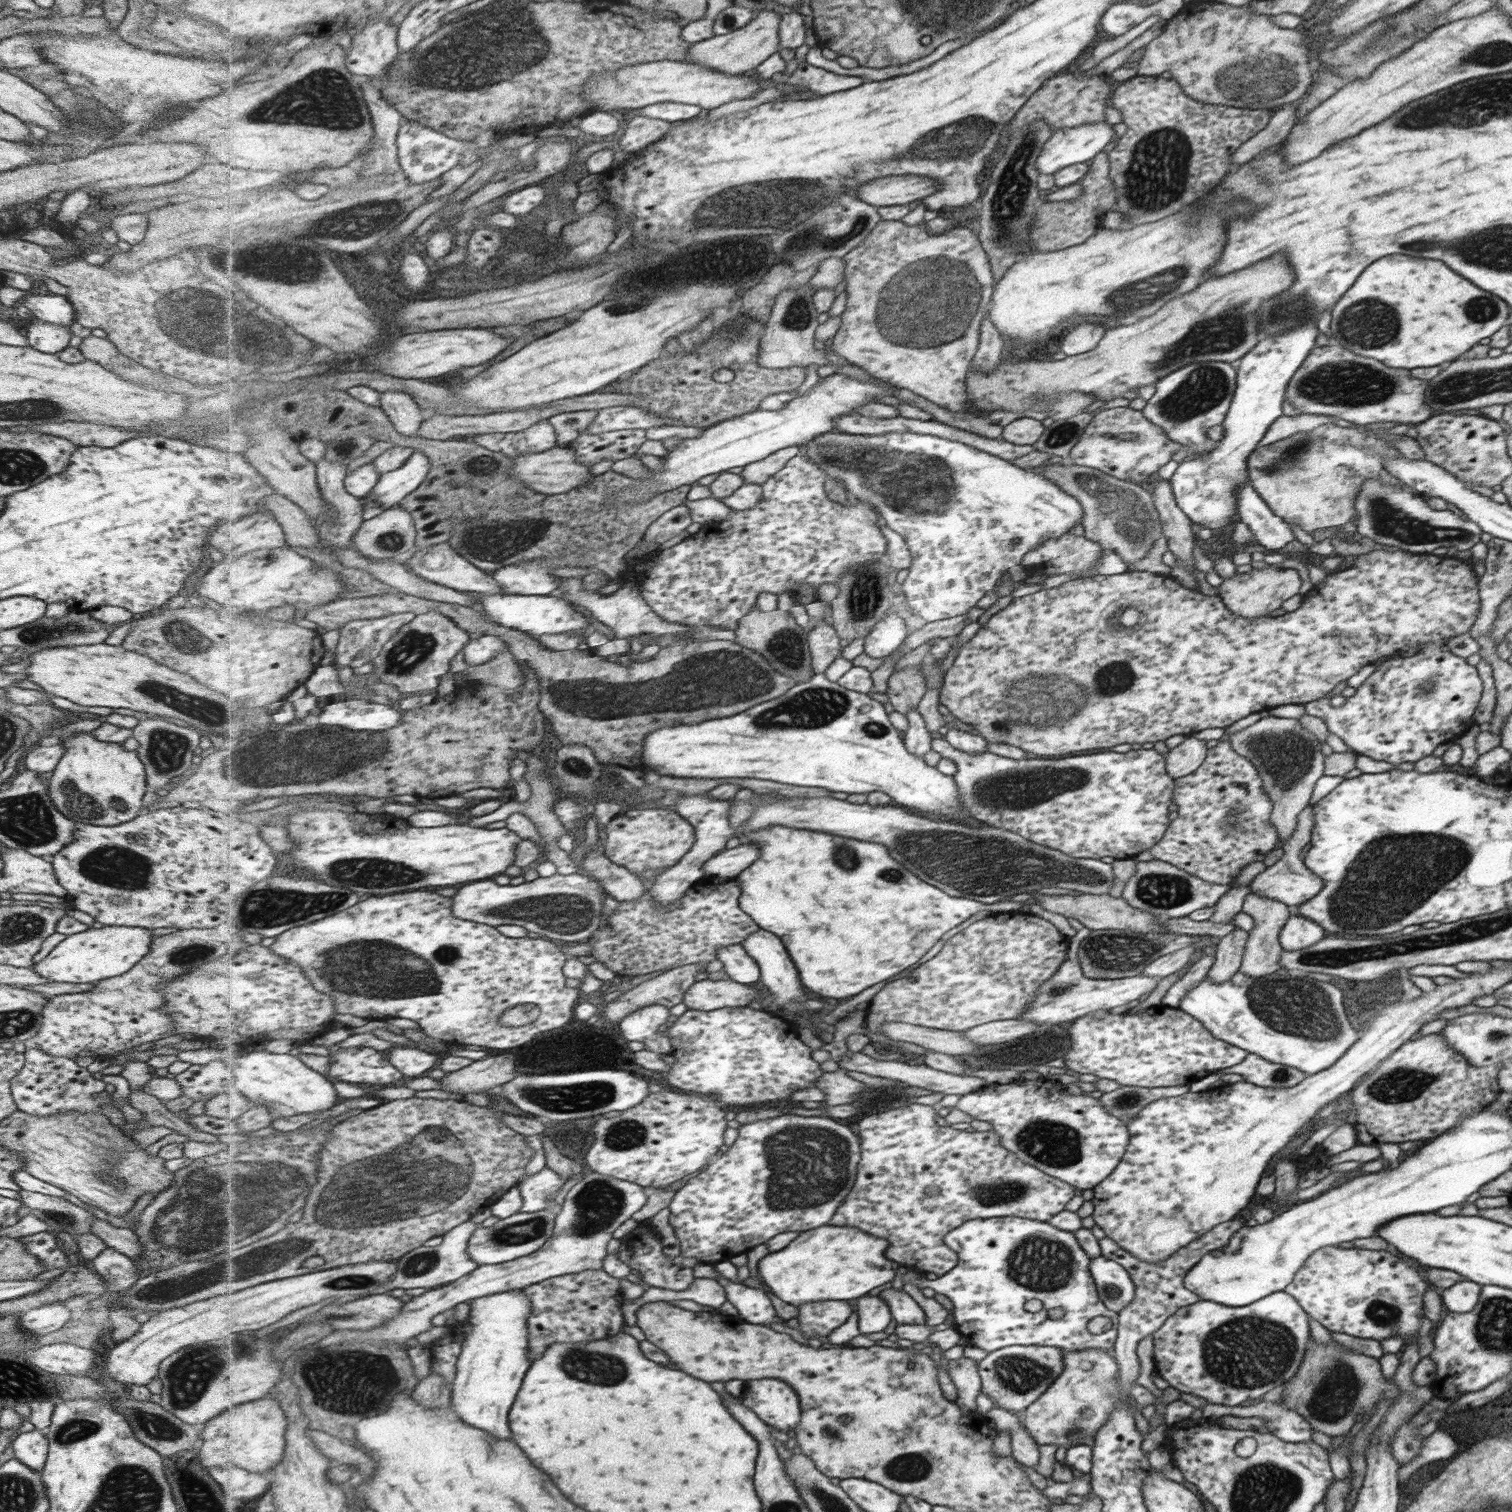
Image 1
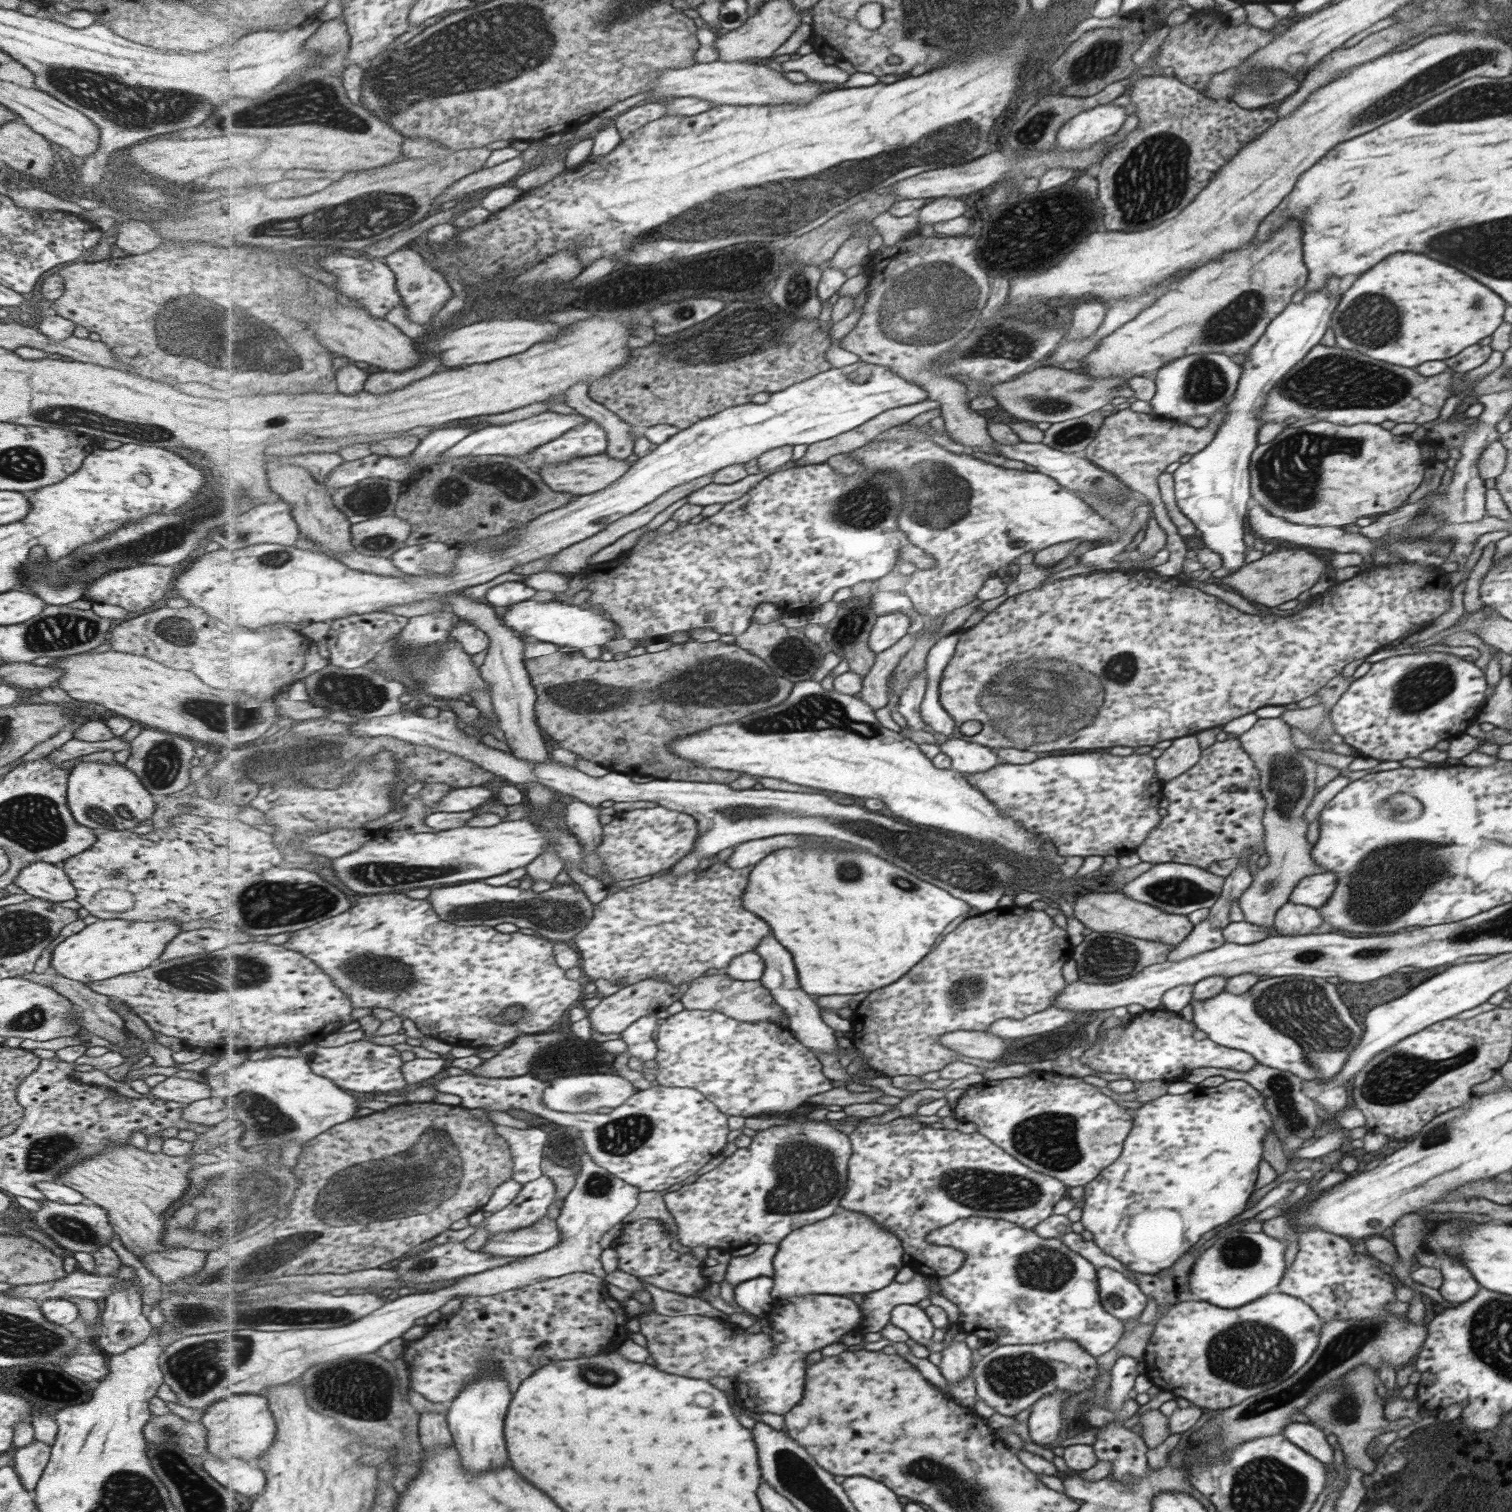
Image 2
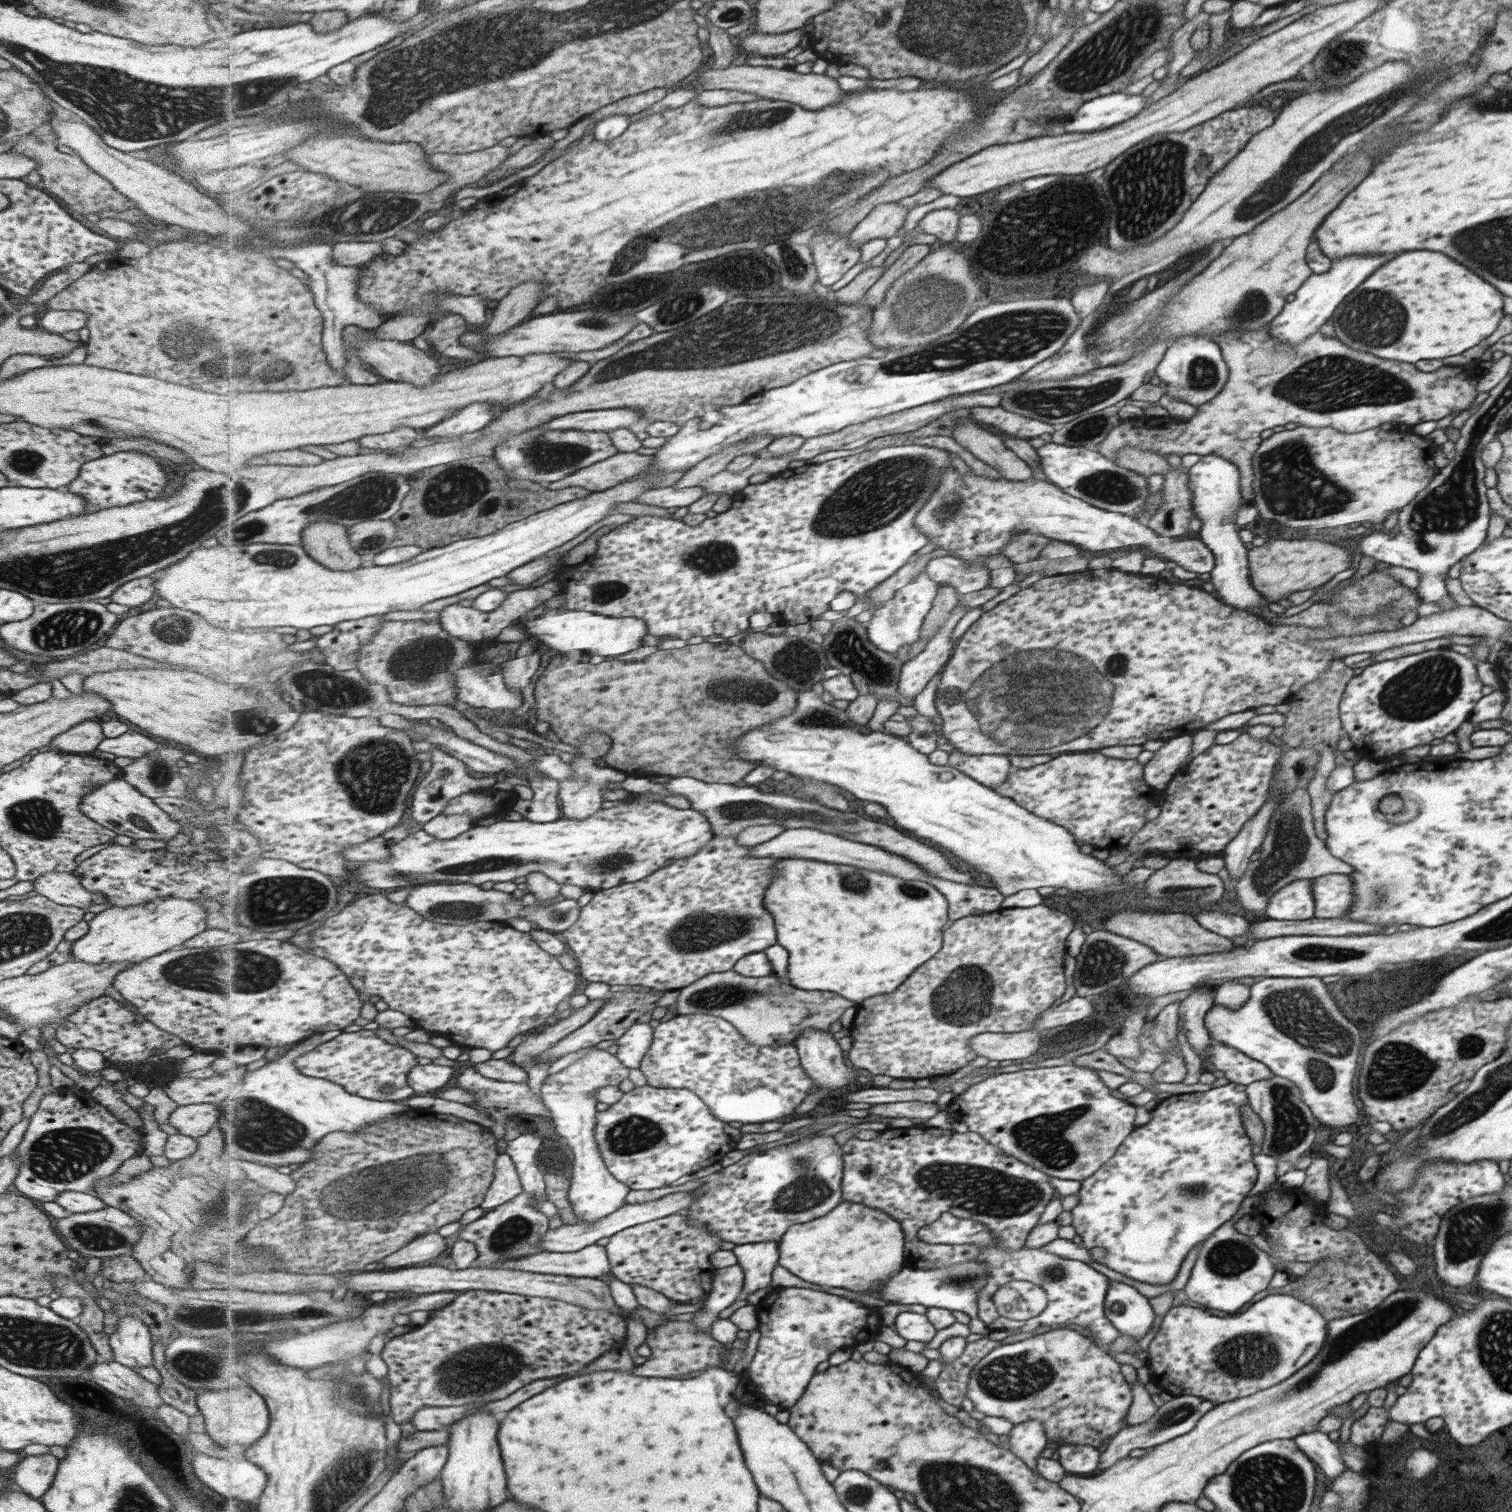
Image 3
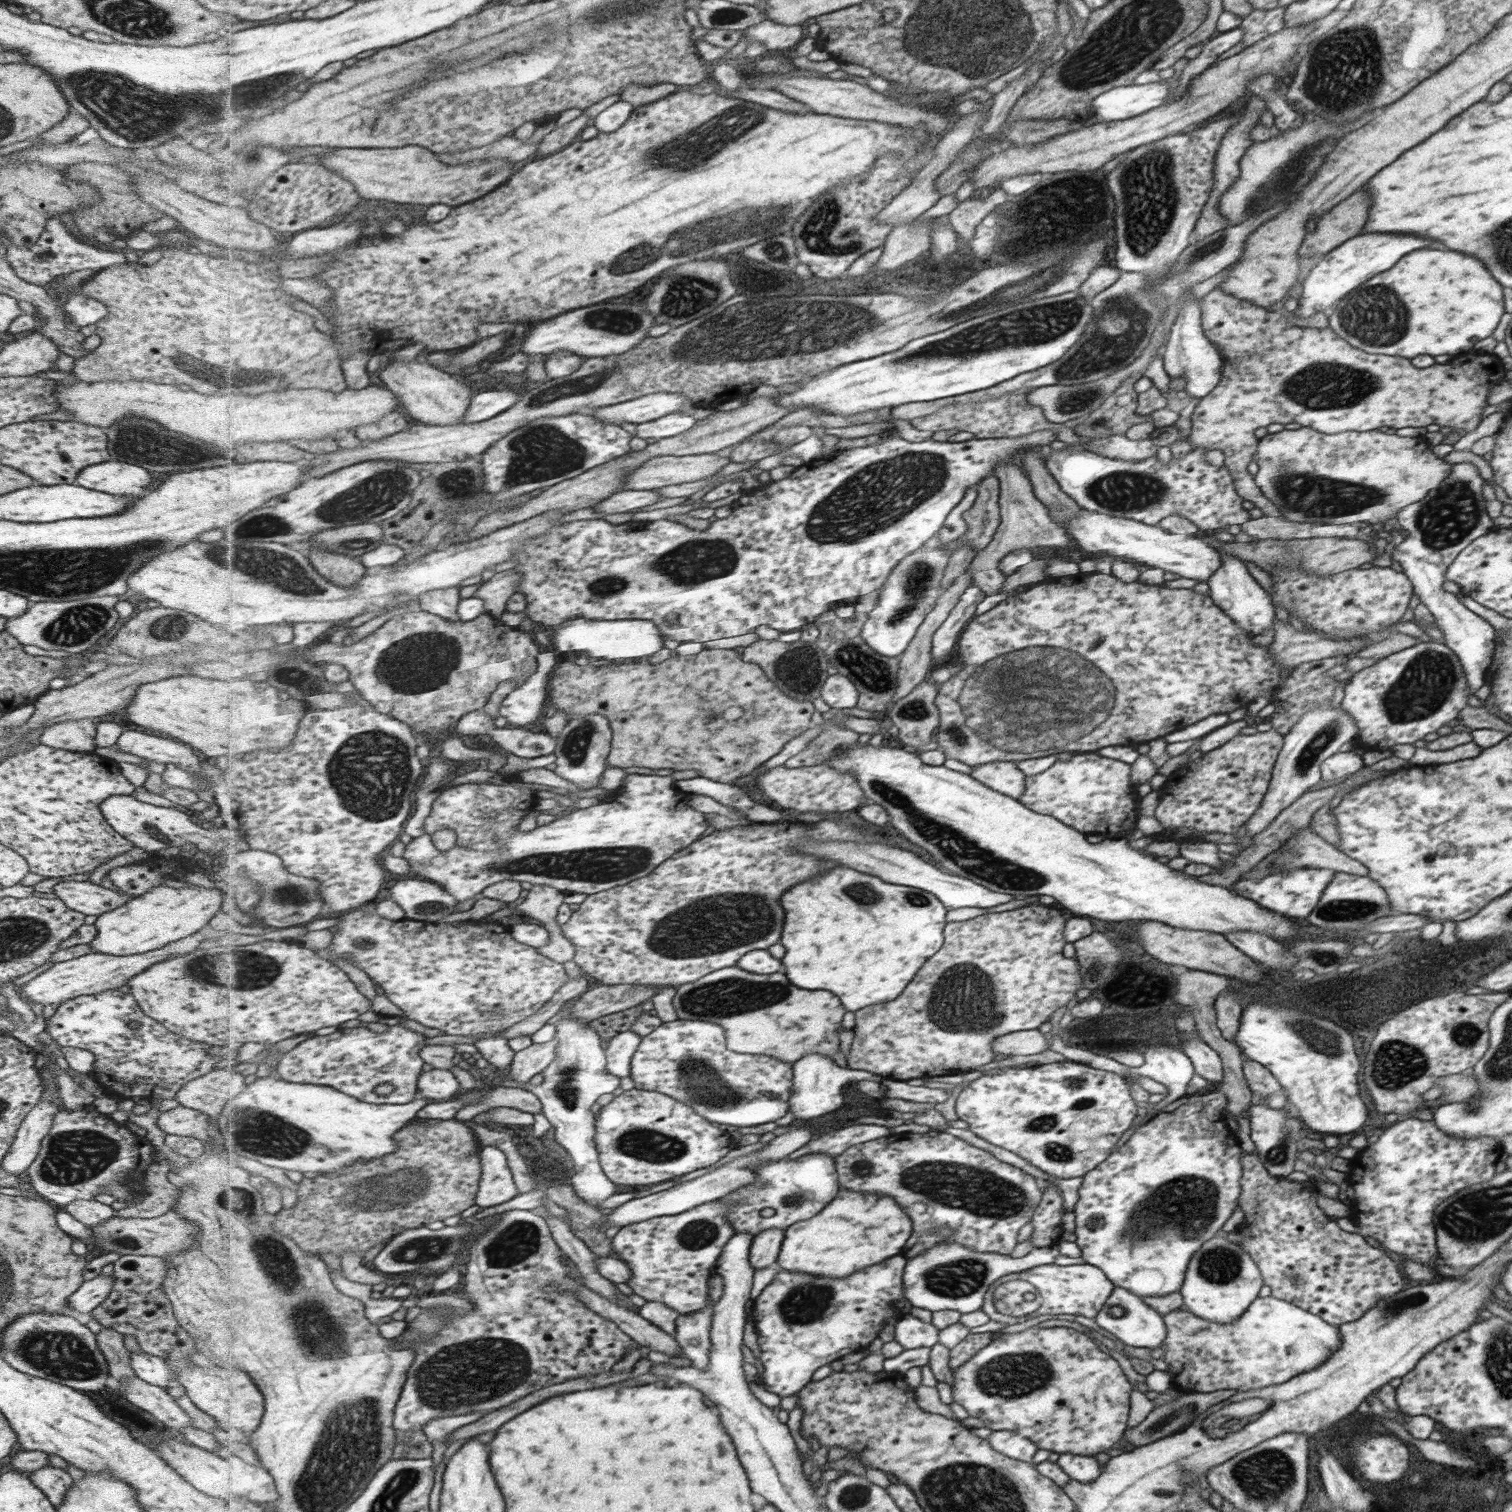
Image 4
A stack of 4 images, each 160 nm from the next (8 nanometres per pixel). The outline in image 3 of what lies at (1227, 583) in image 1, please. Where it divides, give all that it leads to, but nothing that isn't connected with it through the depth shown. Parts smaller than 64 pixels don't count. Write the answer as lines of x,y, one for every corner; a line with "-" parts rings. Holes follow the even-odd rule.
1301,538
1267,539
1263,545
1249,550
1248,559
1252,587
1267,603
1285,599
1287,595
1297,591
1314,590
1350,565
1349,552
1345,548

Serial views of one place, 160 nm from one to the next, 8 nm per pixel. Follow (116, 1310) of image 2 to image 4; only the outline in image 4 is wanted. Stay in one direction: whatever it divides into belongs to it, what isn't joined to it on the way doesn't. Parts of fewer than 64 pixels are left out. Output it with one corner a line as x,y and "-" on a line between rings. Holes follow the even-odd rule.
131,1352
128,1354
129,1364
133,1375
149,1384
161,1387
171,1387
173,1383
165,1366
165,1361
155,1355
145,1354
145,1352

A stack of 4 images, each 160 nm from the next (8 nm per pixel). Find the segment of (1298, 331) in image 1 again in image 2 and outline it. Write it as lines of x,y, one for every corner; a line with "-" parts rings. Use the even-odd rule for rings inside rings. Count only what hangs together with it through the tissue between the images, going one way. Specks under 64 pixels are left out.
1324,288
1306,292
1304,300
1293,304
1290,302
1284,311
1272,321
1264,331
1264,335
1257,340
1255,346
1250,348
1247,358
1240,365
1240,376
1236,390
1232,394
1226,408
1226,413
1216,430
1212,443
1207,444
1200,452
1191,455
1191,459
1185,464
1180,464
1172,473
1174,482
1174,499
1180,513
1188,518
1197,530
1201,532
1201,540
1207,549
1216,552
1222,558
1222,567
1235,572
1242,567
1245,558
1245,544
1241,540
1243,536
1243,518
1247,512
1247,500
1249,500
1249,475
1247,466
1251,466
1252,452
1259,446
1257,444
1257,432
1261,427
1258,421
1258,414
1262,412
1264,400
1273,385
1283,379
1289,372
1289,368
1296,366
1301,359
1304,359
1323,336
1326,328
1331,323
1332,312
1338,303
1337,297
1329,297

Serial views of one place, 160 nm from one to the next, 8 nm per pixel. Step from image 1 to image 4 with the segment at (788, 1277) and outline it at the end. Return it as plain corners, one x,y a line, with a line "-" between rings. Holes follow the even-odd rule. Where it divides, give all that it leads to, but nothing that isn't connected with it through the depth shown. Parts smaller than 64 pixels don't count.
841,1190
841,1196
837,1196
821,1216
792,1224
786,1230
777,1264
785,1271
847,1278
899,1254
912,1232
911,1224
907,1213
889,1196
865,1196

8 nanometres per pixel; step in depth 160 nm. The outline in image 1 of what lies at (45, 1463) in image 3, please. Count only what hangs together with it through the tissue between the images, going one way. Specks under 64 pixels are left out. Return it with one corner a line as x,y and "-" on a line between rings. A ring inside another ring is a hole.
25,1427
11,1442
13,1456
21,1464
41,1472
47,1454
48,1442
42,1432
32,1427

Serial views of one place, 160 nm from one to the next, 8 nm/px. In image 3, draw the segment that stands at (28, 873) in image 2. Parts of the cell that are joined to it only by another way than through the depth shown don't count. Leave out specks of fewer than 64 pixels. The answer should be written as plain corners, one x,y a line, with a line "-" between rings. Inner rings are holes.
44,872
32,880
33,890
58,905
86,909
94,900
93,894
85,890
78,877
66,872

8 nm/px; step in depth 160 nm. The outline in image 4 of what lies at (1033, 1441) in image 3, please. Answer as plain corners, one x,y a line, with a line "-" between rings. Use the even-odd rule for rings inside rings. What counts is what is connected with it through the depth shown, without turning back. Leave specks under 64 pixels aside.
991,1431
986,1439
997,1452
1026,1463
1031,1463
1031,1458
1038,1449
1032,1440
1013,1431

